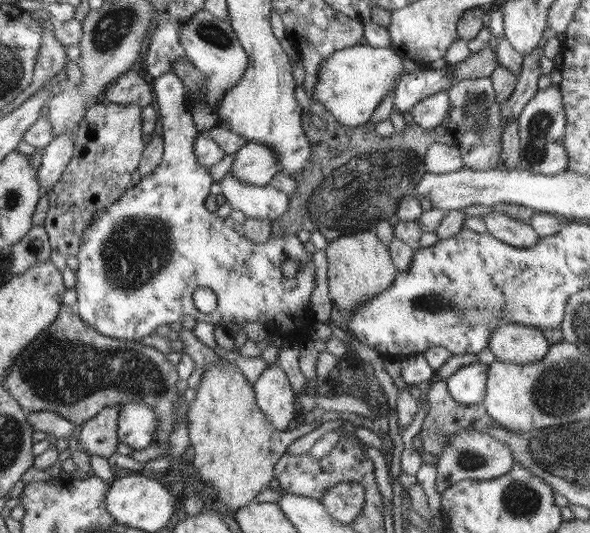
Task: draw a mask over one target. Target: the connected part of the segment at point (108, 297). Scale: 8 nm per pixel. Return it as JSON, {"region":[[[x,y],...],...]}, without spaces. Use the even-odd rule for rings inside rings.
{"region":[[[170,71],[154,78],[153,84],[153,91],[156,95],[156,104],[158,104],[158,108],[160,108],[160,116],[162,116],[162,138],[164,149],[162,162],[160,162],[160,166],[154,170],[154,174],[150,174],[150,176],[142,176],[140,183],[136,186],[132,186],[131,188],[126,188],[122,197],[118,199],[113,206],[110,206],[108,211],[103,209],[102,212],[97,213],[93,217],[91,226],[85,231],[80,253],[77,255],[80,265],[78,271],[76,271],[76,277],[78,277],[78,280],[76,282],[76,286],[74,287],[77,292],[77,301],[74,305],[76,313],[80,315],[80,318],[82,318],[84,322],[88,323],[89,327],[98,331],[99,334],[109,338],[128,341],[138,341],[139,339],[152,334],[152,332],[155,332],[156,328],[158,328],[158,326],[162,326],[162,324],[170,325],[172,322],[181,321],[182,316],[192,316],[192,318],[196,318],[197,321],[209,322],[215,326],[220,324],[224,327],[230,322],[243,326],[243,324],[248,320],[258,320],[264,323],[272,322],[272,320],[274,320],[274,324],[278,324],[278,330],[280,330],[282,334],[284,334],[284,332],[288,332],[288,336],[300,336],[300,338],[290,338],[290,342],[310,340],[311,326],[313,326],[316,322],[316,320],[311,316],[312,313],[310,309],[310,296],[315,288],[316,275],[316,268],[312,256],[305,250],[303,244],[296,235],[284,235],[283,238],[273,238],[270,236],[269,240],[265,244],[256,245],[251,241],[248,241],[248,238],[237,234],[232,228],[225,226],[224,222],[218,218],[214,212],[208,212],[205,207],[205,203],[208,195],[210,194],[210,186],[214,184],[214,180],[212,180],[210,171],[208,171],[205,166],[198,163],[196,153],[194,153],[194,142],[196,142],[196,136],[198,136],[199,131],[194,125],[194,120],[192,119],[192,109],[188,106],[188,102],[186,100],[184,82],[182,82],[182,79],[180,79],[176,73]],[[285,260],[293,260],[294,262],[300,263],[302,268],[300,268],[300,271],[296,274],[296,276],[294,276],[294,278],[286,278],[286,276],[283,276],[282,263]],[[198,286],[208,286],[208,288],[212,289],[212,291],[216,293],[216,296],[218,296],[218,308],[216,308],[212,314],[202,314],[202,312],[196,308],[193,300],[193,294],[194,290],[196,290]]]}

